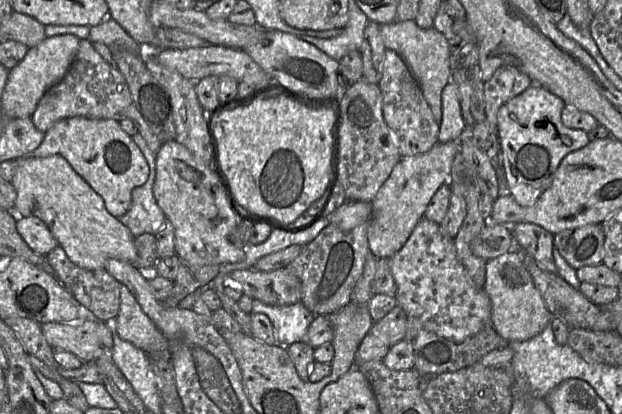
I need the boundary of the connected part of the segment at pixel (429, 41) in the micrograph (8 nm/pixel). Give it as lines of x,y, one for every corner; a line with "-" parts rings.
415,20
384,24
381,26
381,35
385,48
397,52
407,64
439,125
442,120
442,90
450,82
452,70
445,36
434,27
421,29

